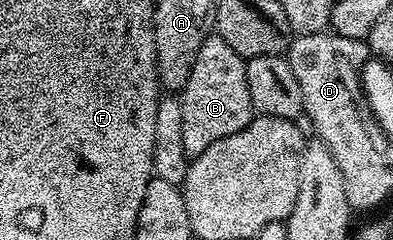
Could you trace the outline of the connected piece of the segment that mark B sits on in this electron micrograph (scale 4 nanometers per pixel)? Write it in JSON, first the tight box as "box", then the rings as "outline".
{"box":[180,34,254,158],"outline":[[[216,34],[210,36],[199,46],[199,54],[195,58],[195,66],[191,66],[191,78],[187,78],[187,86],[180,93],[181,109],[183,110],[183,150],[190,158],[203,154],[211,142],[219,142],[219,138],[227,138],[227,134],[235,134],[248,126],[254,118],[251,94],[247,90],[247,74],[245,60],[223,38]]]}

